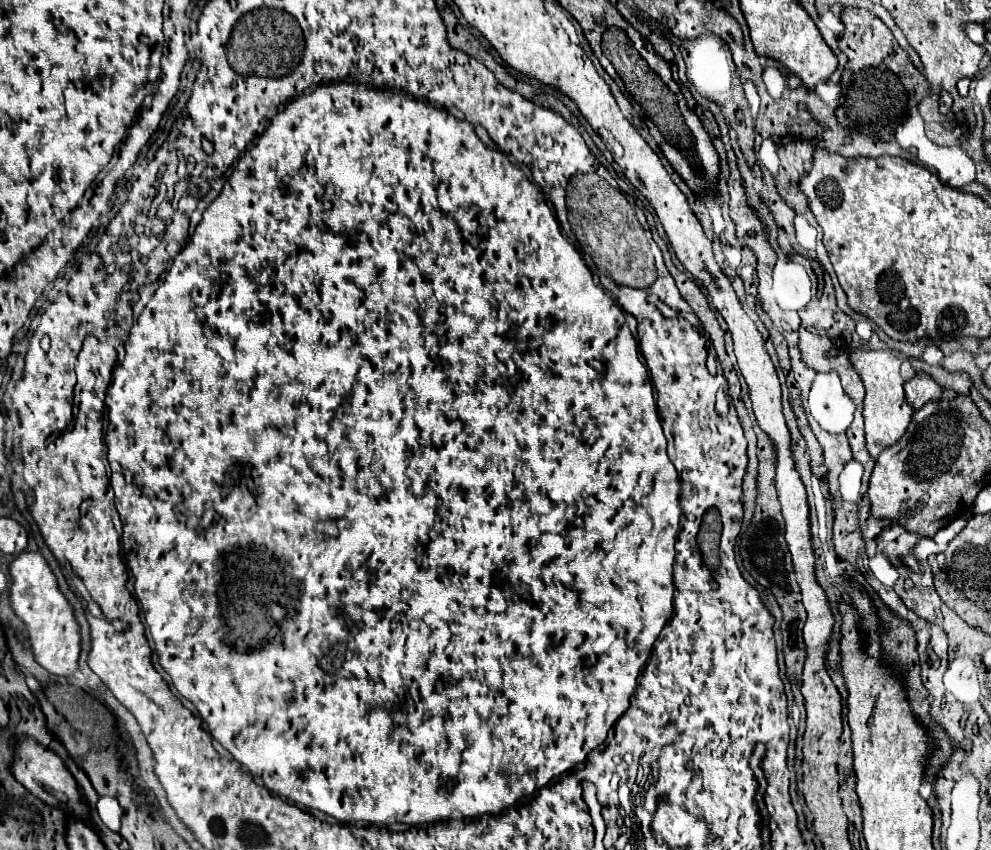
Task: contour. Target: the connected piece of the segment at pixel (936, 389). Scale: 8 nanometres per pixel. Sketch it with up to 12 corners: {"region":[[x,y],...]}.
{"region":[[923,372],[905,382],[907,402],[917,410],[941,398],[941,386]]}

